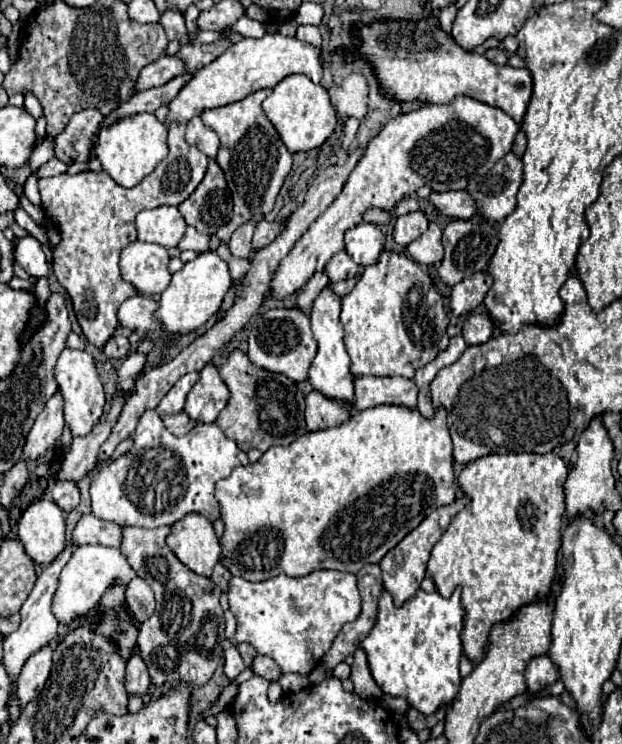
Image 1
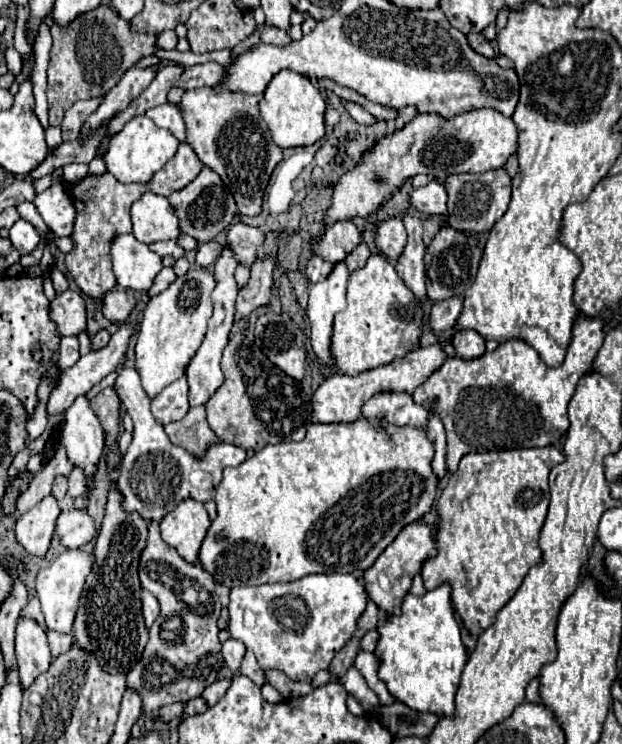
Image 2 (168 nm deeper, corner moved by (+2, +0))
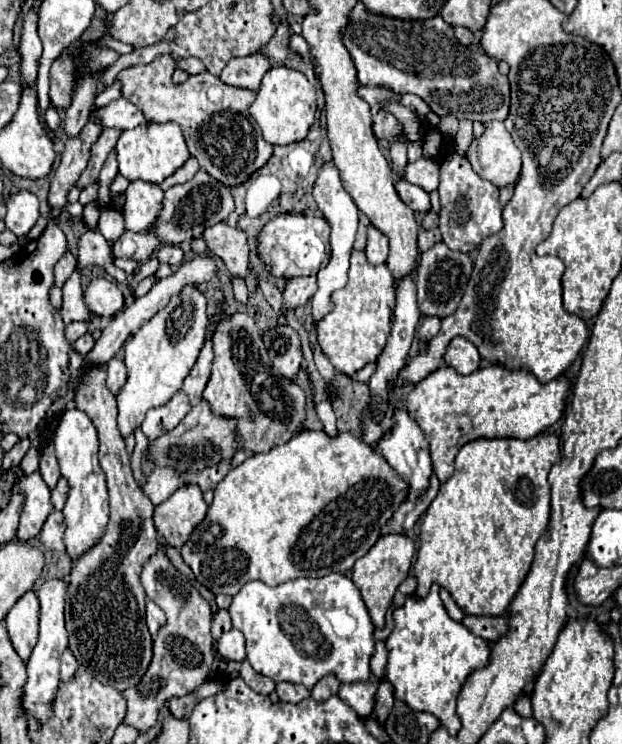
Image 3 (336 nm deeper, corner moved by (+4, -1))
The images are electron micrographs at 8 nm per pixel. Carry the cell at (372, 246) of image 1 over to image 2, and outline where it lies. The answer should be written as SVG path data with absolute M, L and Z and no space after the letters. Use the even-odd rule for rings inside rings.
M339 221L331 225L325 235L313 243L313 253L325 257L327 261L339 263L363 241L363 231L351 221Z

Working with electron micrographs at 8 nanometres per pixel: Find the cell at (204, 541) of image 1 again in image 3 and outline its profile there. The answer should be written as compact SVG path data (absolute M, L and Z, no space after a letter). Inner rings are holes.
M185 484L177 488L165 502L155 506L155 528L159 536L179 548L187 542L191 530L205 518L207 504L197 484Z

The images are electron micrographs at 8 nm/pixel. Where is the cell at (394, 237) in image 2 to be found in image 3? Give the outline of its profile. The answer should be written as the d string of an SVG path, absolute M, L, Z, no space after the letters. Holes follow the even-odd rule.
M369 226L367 228L367 248L365 248L367 262L373 266L383 264L387 260L387 252L389 252L387 238L379 230L375 230L375 226Z

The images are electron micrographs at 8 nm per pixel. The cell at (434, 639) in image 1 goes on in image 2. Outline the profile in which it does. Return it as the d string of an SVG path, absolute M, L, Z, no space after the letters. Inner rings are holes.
M443 583L421 597L409 593L401 609L401 615L387 615L377 625L377 675L387 685L393 699L419 713L451 717L455 711L453 699L459 687L459 677L467 663L467 651L461 643L461 629L451 603L451 585Z

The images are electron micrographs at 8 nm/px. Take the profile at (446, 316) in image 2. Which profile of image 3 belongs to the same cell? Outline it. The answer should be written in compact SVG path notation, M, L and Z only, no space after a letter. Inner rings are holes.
M425 316L423 322L419 324L417 328L417 338L421 344L427 344L437 332L439 332L439 326L441 326L441 320L437 316Z

